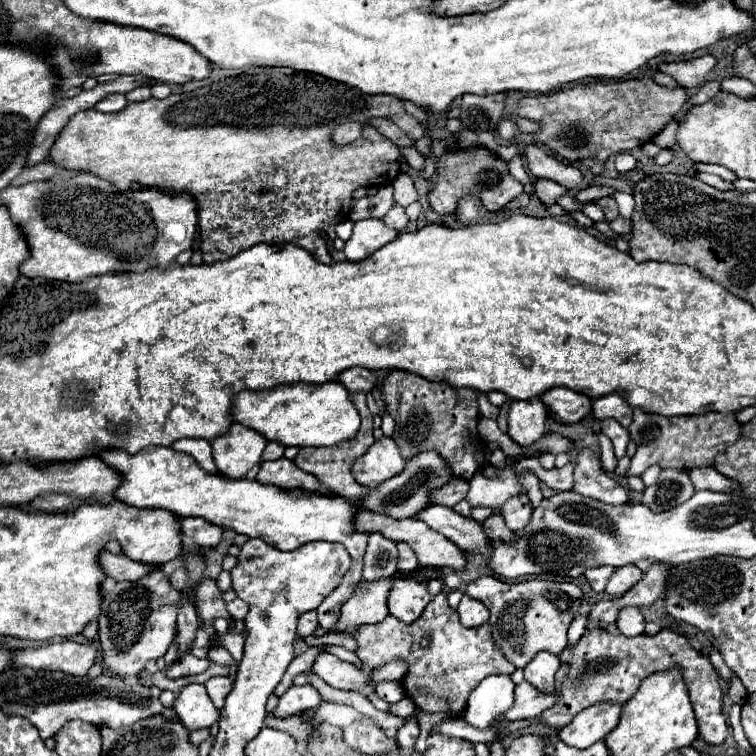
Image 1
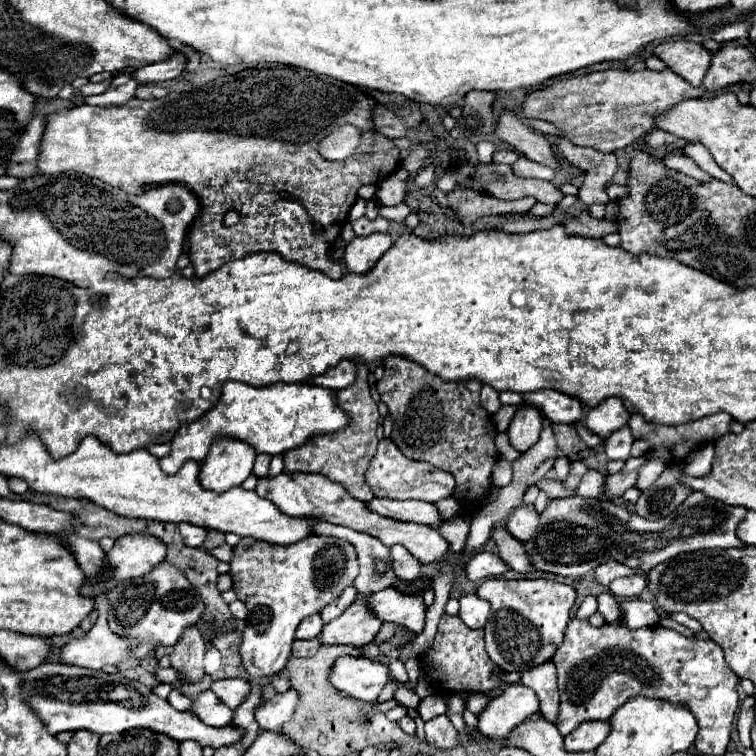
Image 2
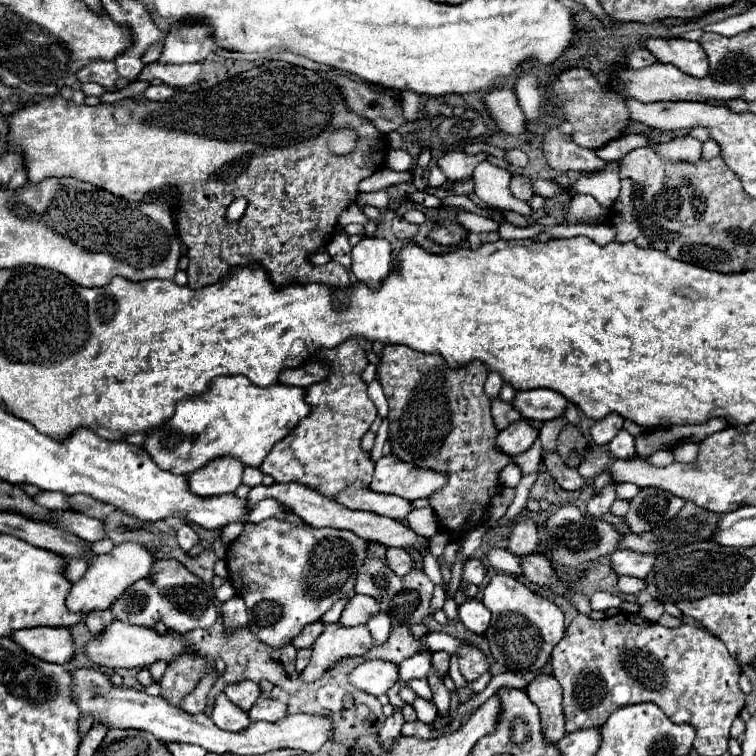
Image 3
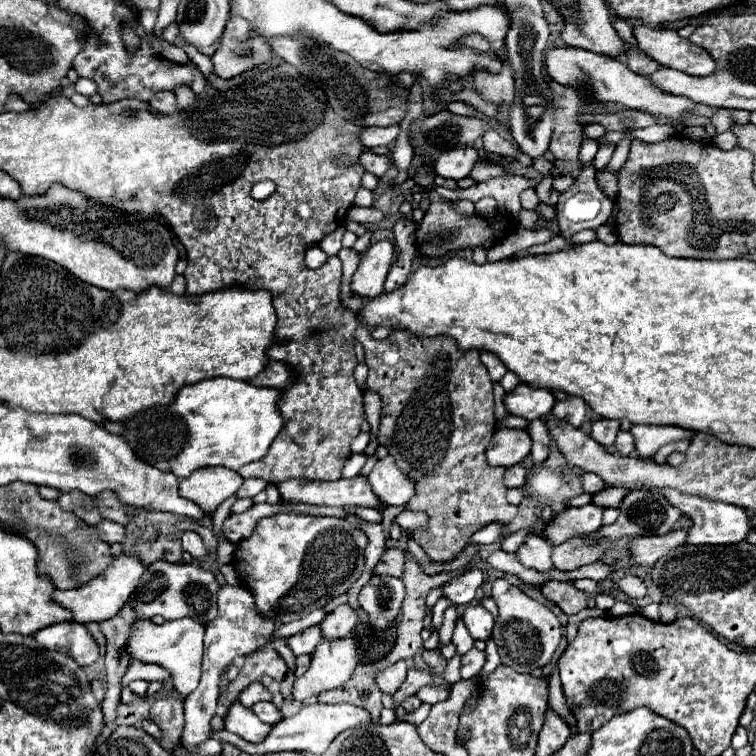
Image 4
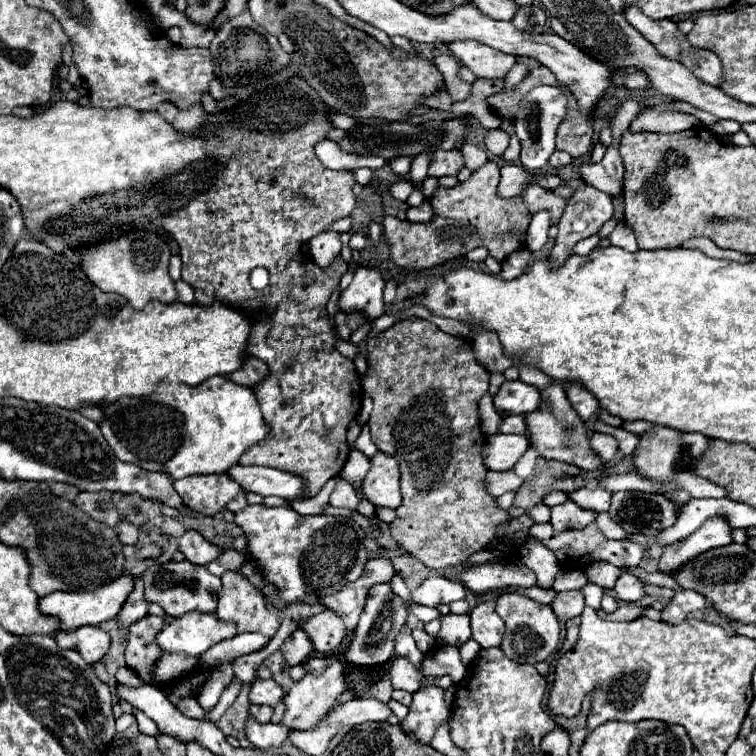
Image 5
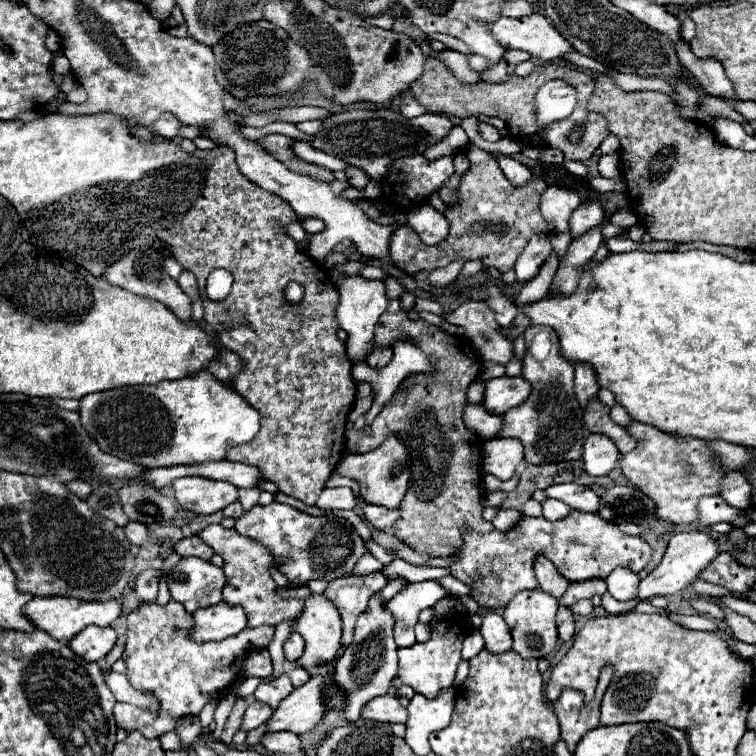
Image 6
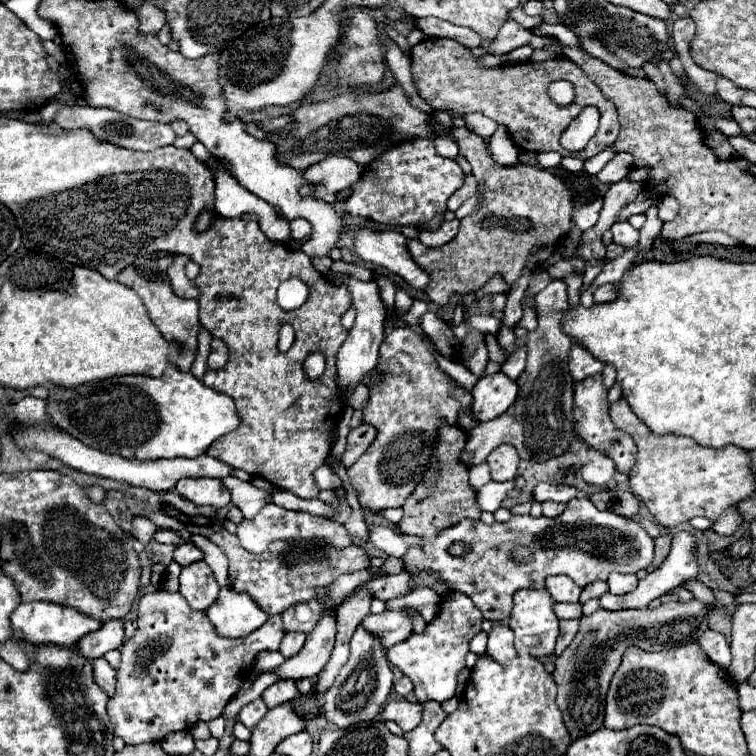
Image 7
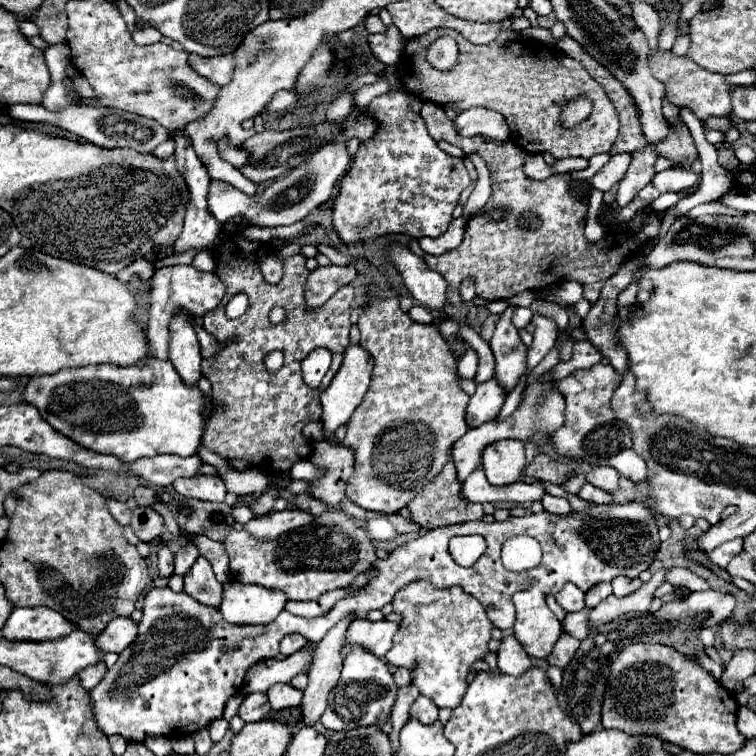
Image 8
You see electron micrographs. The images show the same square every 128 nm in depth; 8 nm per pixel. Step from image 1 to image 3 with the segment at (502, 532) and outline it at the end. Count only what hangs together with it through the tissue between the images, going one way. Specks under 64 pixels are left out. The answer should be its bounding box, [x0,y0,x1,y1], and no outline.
[520,554,562,590]

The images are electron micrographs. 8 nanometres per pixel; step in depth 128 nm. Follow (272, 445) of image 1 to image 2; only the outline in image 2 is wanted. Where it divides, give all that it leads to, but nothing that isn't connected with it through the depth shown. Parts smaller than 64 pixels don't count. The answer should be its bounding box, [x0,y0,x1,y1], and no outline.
[254,454,272,478]

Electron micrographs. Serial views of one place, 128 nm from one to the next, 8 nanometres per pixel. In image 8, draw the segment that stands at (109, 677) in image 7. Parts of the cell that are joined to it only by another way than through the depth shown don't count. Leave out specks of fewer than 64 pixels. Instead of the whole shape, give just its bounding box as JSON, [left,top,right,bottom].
[80,662,106,690]

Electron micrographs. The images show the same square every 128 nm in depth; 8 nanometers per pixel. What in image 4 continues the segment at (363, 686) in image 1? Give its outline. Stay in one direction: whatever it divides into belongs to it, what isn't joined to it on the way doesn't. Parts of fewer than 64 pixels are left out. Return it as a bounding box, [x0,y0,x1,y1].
[376,660,406,694]

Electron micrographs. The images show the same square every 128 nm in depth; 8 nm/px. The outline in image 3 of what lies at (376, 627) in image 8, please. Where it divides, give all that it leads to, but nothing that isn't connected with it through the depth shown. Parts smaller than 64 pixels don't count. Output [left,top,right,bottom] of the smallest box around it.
[378,558,488,750]

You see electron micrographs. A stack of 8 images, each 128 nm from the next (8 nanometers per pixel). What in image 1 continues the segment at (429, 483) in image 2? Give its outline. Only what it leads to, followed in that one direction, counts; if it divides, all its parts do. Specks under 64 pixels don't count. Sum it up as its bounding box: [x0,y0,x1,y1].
[352,438,470,508]

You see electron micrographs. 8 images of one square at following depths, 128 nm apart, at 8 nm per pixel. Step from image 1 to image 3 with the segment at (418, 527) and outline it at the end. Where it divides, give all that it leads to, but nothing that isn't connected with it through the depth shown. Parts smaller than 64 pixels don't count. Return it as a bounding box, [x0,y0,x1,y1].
[248,482,428,550]

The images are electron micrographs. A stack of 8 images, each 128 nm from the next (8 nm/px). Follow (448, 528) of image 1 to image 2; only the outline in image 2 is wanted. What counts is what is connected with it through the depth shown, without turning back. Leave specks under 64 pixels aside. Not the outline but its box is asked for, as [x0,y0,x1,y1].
[368,498,444,528]

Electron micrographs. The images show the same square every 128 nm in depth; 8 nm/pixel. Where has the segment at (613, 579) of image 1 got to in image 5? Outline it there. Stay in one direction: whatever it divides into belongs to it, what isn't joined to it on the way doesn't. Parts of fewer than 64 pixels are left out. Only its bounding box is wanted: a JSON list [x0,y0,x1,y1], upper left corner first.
[614,572,646,602]

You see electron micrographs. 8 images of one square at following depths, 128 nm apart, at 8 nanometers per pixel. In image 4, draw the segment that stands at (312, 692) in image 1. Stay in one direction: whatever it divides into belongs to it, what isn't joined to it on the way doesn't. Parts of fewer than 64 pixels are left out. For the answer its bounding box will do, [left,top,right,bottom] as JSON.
[252,702,282,724]

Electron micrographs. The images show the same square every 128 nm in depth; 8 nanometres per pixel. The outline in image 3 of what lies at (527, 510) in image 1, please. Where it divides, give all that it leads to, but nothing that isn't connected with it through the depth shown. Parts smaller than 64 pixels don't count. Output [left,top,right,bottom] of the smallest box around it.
[508,516,538,556]

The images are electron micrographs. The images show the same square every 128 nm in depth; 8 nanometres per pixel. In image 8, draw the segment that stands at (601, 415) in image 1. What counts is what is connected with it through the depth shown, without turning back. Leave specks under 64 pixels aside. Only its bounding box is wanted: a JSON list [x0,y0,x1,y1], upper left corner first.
[586,466,620,494]

